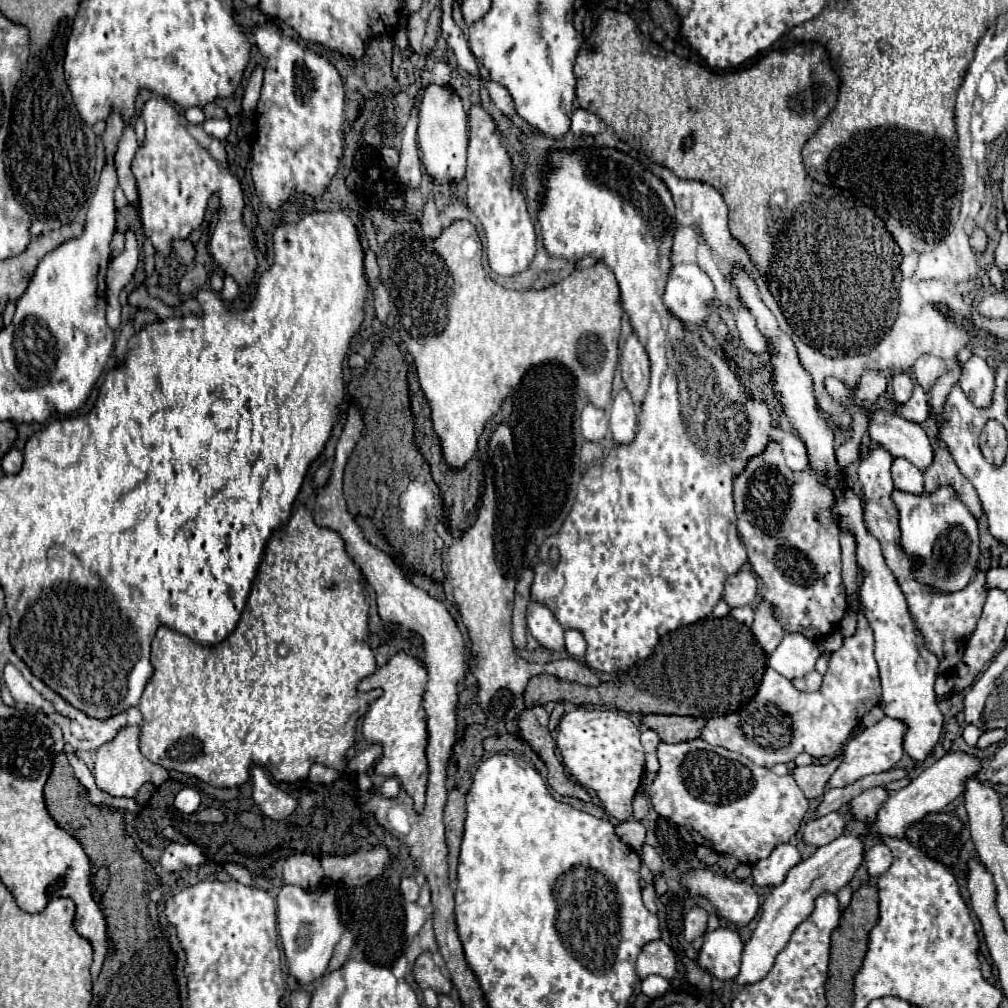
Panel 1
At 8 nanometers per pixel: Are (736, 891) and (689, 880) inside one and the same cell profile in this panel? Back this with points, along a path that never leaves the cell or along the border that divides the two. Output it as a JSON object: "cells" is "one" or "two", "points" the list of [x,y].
{"cells":"one","points":[[713,885]]}

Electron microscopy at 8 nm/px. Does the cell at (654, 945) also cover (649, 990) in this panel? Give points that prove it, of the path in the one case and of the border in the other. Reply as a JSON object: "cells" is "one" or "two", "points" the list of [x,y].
{"cells":"two","points":[[642,980],[647,978],[647,976],[652,975],[663,976],[663,978],[666,978],[669,981],[669,984],[672,986],[672,989]]}

